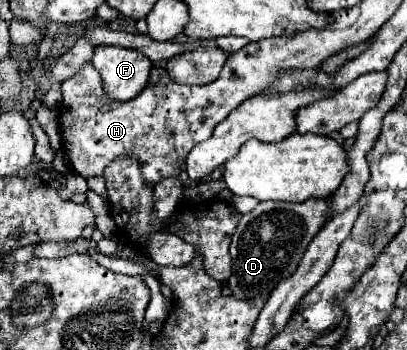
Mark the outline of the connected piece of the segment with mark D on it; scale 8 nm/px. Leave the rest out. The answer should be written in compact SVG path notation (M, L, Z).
M305 200L299 204L287 204L287 202L259 202L249 214L243 214L237 226L237 234L233 234L231 242L231 258L233 258L233 274L227 282L235 298L257 298L263 292L271 292L279 280L293 274L299 266L301 256L305 254L309 242L313 236L321 230L321 226L327 220L327 206L329 200Z

